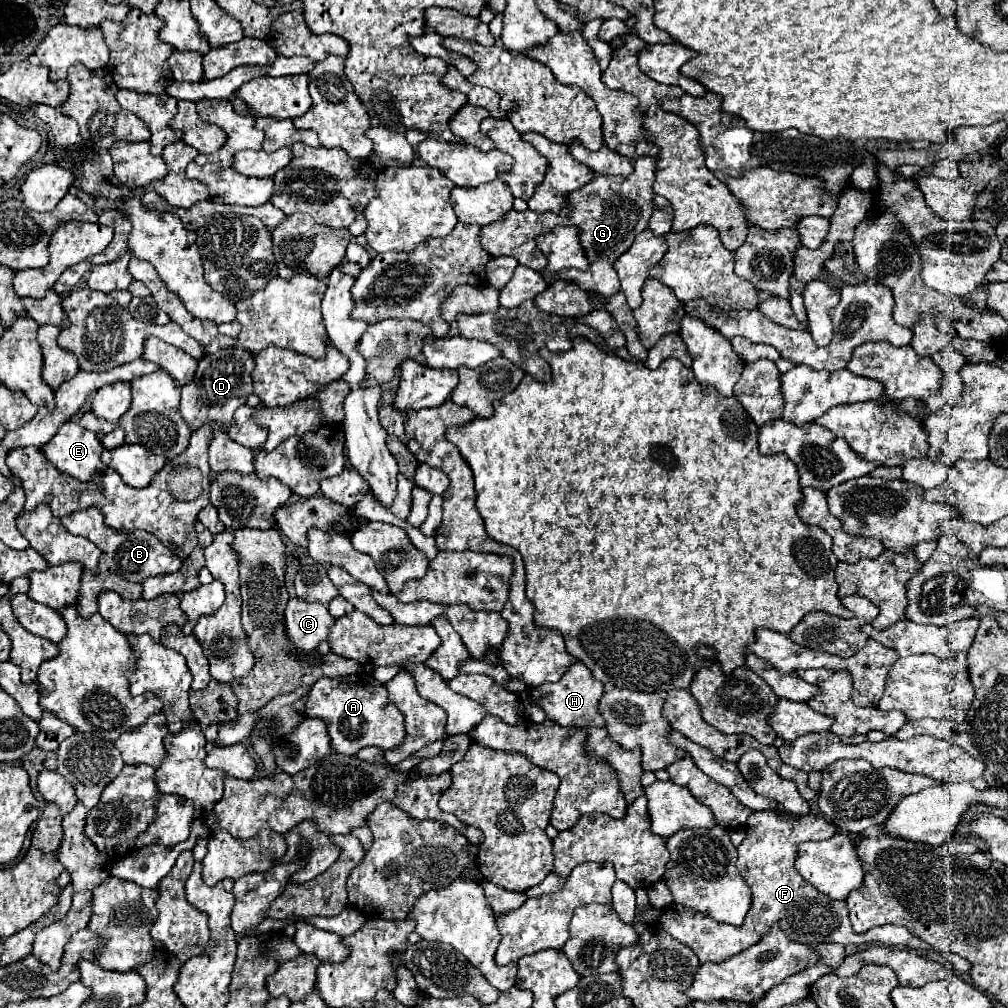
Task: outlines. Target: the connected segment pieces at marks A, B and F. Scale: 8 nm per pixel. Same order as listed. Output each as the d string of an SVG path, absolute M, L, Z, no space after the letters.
M354 673L348 677L320 677L316 685L310 691L308 703L306 703L306 715L308 717L318 717L328 725L328 733L332 737L332 749L336 753L344 755L356 755L364 747L380 747L380 749L392 749L400 745L404 739L404 717L396 707L392 707L392 701L386 697L388 693L384 691L384 685L378 683L370 673Z
M76 511L66 517L62 517L62 525L72 533L72 535L82 535L90 539L94 545L98 545L106 555L108 565L126 581L132 583L144 583L148 577L154 575L164 575L164 573L176 573L182 567L182 559L174 555L164 543L160 543L152 533L146 531L114 531L104 525L104 515L100 511Z
M772 811L754 813L746 823L746 839L738 847L738 871L750 883L752 889L752 911L746 915L742 927L722 925L700 911L688 907L668 907L660 917L660 927L670 933L680 943L692 947L702 963L714 961L720 963L730 959L754 943L758 943L772 925L778 925L786 935L804 945L816 943L840 943L840 945L864 945L864 943L878 943L878 945L904 945L910 949L926 949L932 951L924 941L910 935L908 929L900 925L882 925L868 929L866 933L854 933L848 917L846 901L832 901L828 895L816 891L808 881L804 881L798 871L794 869L794 857L798 843L804 841L822 841L830 839L836 833L836 827L822 817L806 815L794 817L794 821L786 821Z

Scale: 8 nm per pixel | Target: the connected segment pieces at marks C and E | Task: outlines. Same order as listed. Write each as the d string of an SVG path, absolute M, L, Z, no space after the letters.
M298 597L290 599L286 605L286 631L294 641L296 651L312 651L322 641L328 639L334 617L322 603L308 603Z
M74 421L60 427L60 431L48 441L48 445L42 447L42 451L56 469L80 481L92 481L98 471L108 469L100 459L104 447L98 435L86 431Z

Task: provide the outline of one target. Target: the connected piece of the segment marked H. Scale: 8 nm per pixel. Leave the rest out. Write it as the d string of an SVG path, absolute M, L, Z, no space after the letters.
M576 661L566 673L564 673L564 679L556 681L556 683L544 683L540 687L532 687L528 689L532 699L546 711L548 719L568 727L568 725L580 725L580 727L604 727L604 717L600 715L598 711L598 703L600 703L600 697L604 695L604 685L600 681L596 681L592 677L592 671Z

